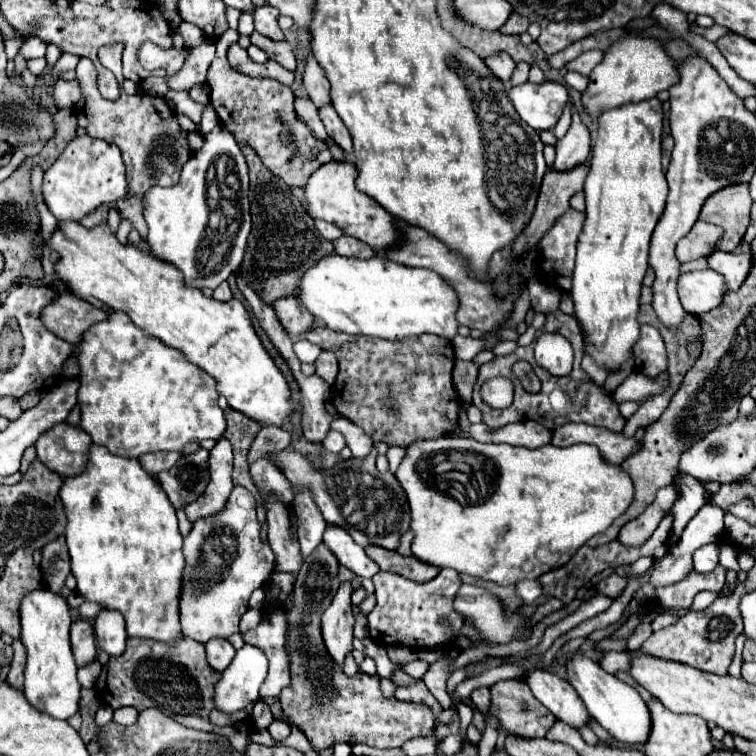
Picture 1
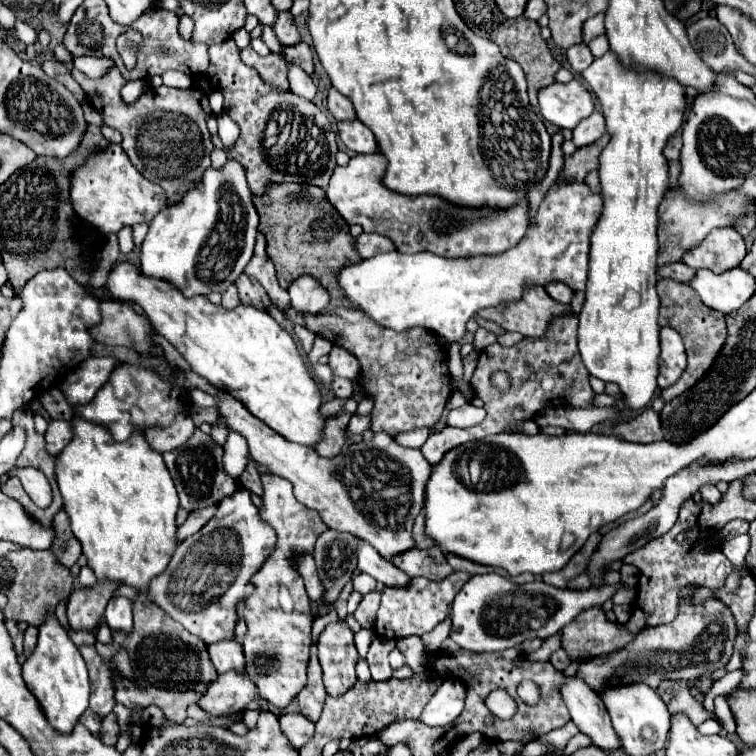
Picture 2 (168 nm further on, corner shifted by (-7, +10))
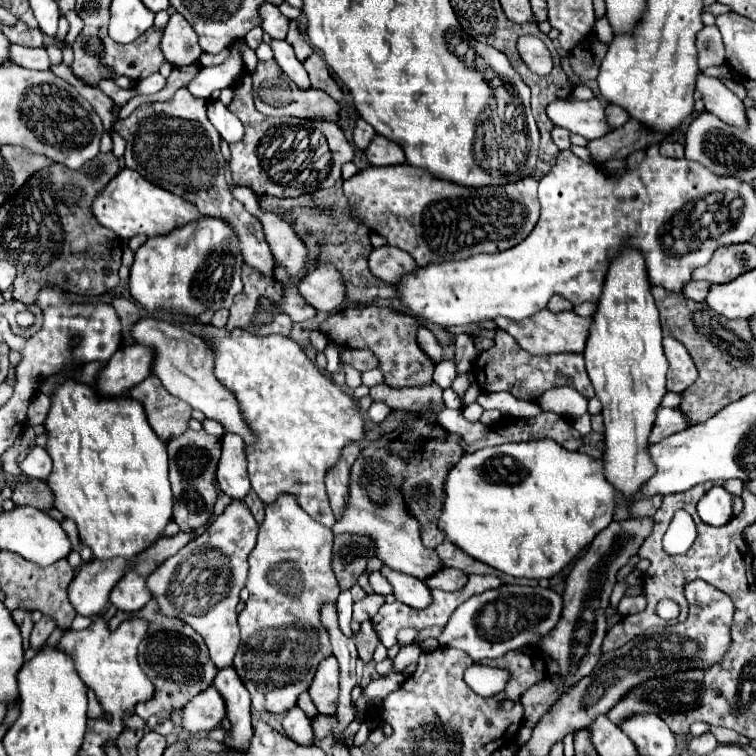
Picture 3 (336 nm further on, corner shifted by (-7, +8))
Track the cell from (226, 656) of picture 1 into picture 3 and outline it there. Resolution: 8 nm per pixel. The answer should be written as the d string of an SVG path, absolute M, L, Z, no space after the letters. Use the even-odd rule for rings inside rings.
M234 668L218 670L214 678L214 688L226 698L226 718L230 720L230 730L226 730L224 746L232 750L248 750L250 738L252 738L252 726L250 726L250 694L240 682Z

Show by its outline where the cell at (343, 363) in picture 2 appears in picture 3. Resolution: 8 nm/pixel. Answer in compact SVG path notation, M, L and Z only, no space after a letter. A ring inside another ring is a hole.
M346 348L342 354L344 364L350 364L352 368L366 372L372 368L378 368L378 358L370 352L370 350L354 350L354 348Z

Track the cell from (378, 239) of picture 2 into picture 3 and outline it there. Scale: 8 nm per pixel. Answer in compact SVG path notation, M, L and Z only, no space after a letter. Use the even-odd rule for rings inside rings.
M396 246L374 248L368 264L374 276L388 284L398 282L398 278L402 278L402 274L410 274L410 270L418 270L414 258Z

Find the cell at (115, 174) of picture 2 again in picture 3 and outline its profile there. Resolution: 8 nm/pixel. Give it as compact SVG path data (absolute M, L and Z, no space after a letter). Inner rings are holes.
M130 168L120 170L120 174L94 200L92 210L96 220L102 226L116 232L120 238L132 238L136 234L154 238L154 236L170 234L170 230L176 230L178 226L186 226L190 222L198 222L204 218L192 202L186 202L184 198L178 198L176 194L170 194L168 190L150 184L136 170Z

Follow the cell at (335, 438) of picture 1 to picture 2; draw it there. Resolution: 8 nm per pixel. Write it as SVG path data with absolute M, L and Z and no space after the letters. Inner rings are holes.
M352 416L348 426L346 426L346 432L350 434L362 434L366 428L370 426L370 416Z

